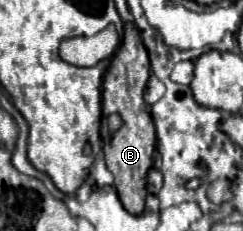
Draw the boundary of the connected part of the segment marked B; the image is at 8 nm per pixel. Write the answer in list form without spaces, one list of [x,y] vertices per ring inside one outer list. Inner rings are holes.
[[[127,25],[123,43],[121,43],[119,51],[115,53],[111,67],[105,73],[105,81],[103,81],[103,129],[101,129],[101,137],[103,137],[105,163],[107,163],[107,169],[115,177],[115,189],[119,193],[119,199],[121,199],[123,207],[133,215],[141,215],[145,211],[147,173],[153,167],[153,155],[155,155],[155,147],[157,147],[155,125],[153,125],[151,113],[149,113],[147,103],[145,103],[145,89],[149,83],[149,75],[151,75],[149,55],[147,55],[143,41],[141,41],[141,35],[137,29],[131,29]],[[111,113],[119,113],[125,121],[125,125],[115,133],[109,133],[109,129],[107,129],[107,117]]]

